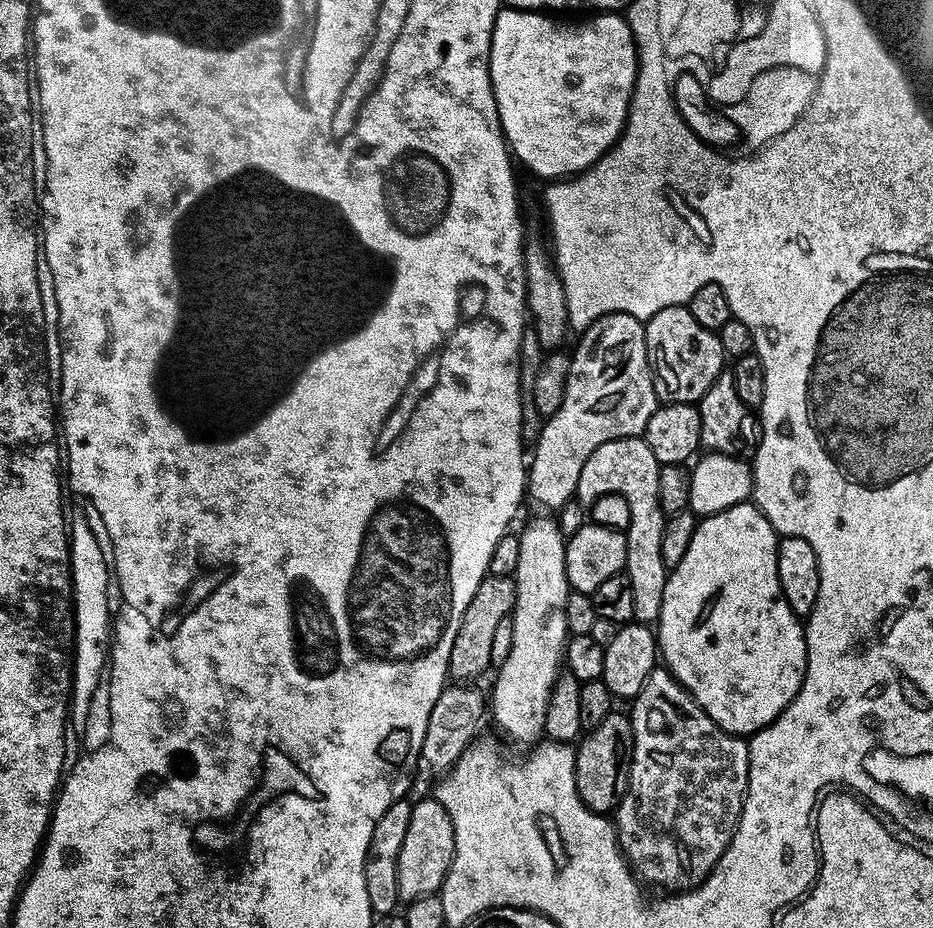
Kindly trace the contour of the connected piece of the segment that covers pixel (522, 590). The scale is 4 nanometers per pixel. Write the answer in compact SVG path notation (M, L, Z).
M540 516L526 525L519 537L520 553L514 573L516 604L510 617L514 642L506 662L498 666L500 673L492 696L490 692L490 716L514 743L532 746L545 735L548 700L561 675L564 649L570 639L566 626L566 598L570 589L566 578L566 539L557 521Z

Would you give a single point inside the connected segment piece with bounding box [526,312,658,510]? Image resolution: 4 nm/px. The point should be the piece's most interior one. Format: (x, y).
(610, 391)

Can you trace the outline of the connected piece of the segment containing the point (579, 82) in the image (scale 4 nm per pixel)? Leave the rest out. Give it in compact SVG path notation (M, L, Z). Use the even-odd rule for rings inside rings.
M501 7L496 13L492 45L488 55L488 69L492 79L492 93L498 106L498 118L508 142L511 155L520 160L544 182L555 182L565 178L575 178L586 169L594 167L613 148L616 139L624 133L624 123L628 120L628 107L632 101L632 91L636 85L636 43L627 19L615 12L589 15L589 20L576 20L571 24L568 18L553 18L544 12L529 12L522 8Z

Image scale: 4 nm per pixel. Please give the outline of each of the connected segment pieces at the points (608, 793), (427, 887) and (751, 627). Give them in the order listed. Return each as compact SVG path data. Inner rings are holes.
M613 710L579 741L576 748L576 789L587 808L608 814L620 805L620 799L628 788L633 746L631 719L625 713L623 716L620 710Z
M434 798L417 799L412 805L410 830L406 830L406 838L398 854L398 894L401 901L411 902L439 893L453 858L454 826L450 822L450 814Z
M745 502L735 504L713 516L703 517L694 530L694 538L690 538L690 547L678 566L671 568L668 581L662 590L662 610L658 621L658 652L662 657L663 667L671 672L673 678L683 686L693 700L706 710L706 714L722 730L731 732L741 738L751 737L753 732L760 732L773 724L790 706L790 702L798 694L804 681L804 671L808 665L808 647L804 637L804 624L801 617L786 602L782 594L782 586L778 582L778 558L776 545L778 533L770 526L770 522L762 514L762 510L755 503Z

